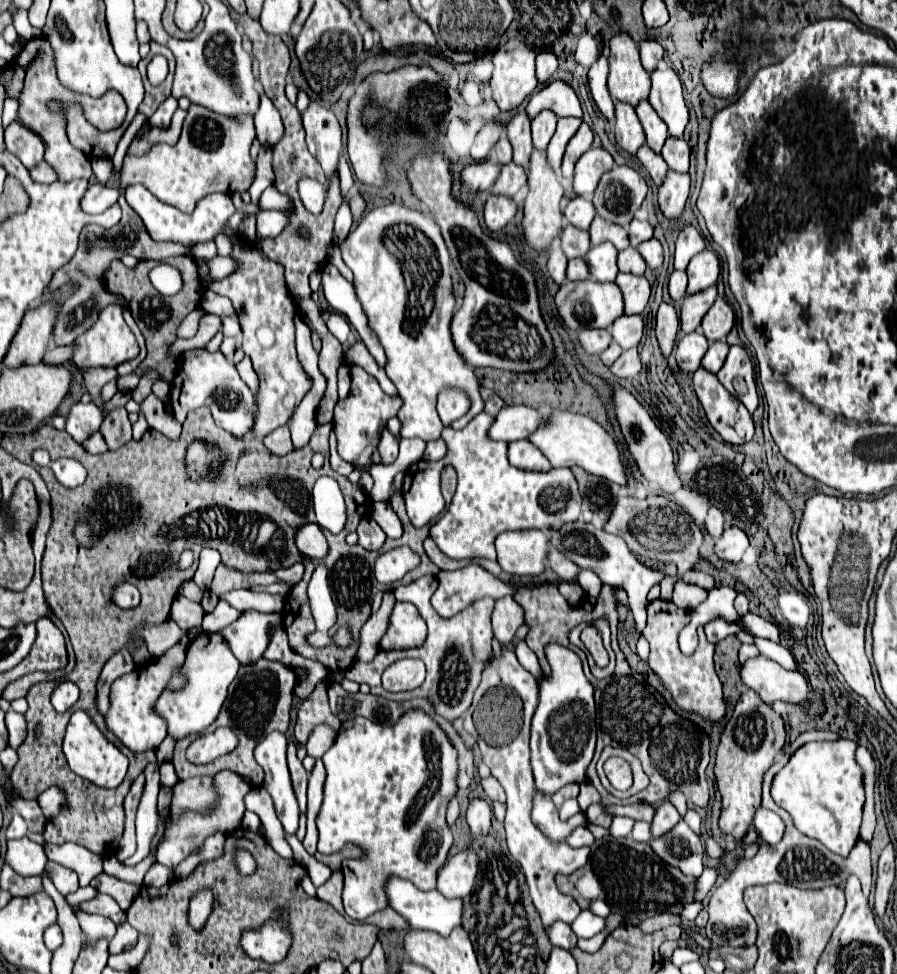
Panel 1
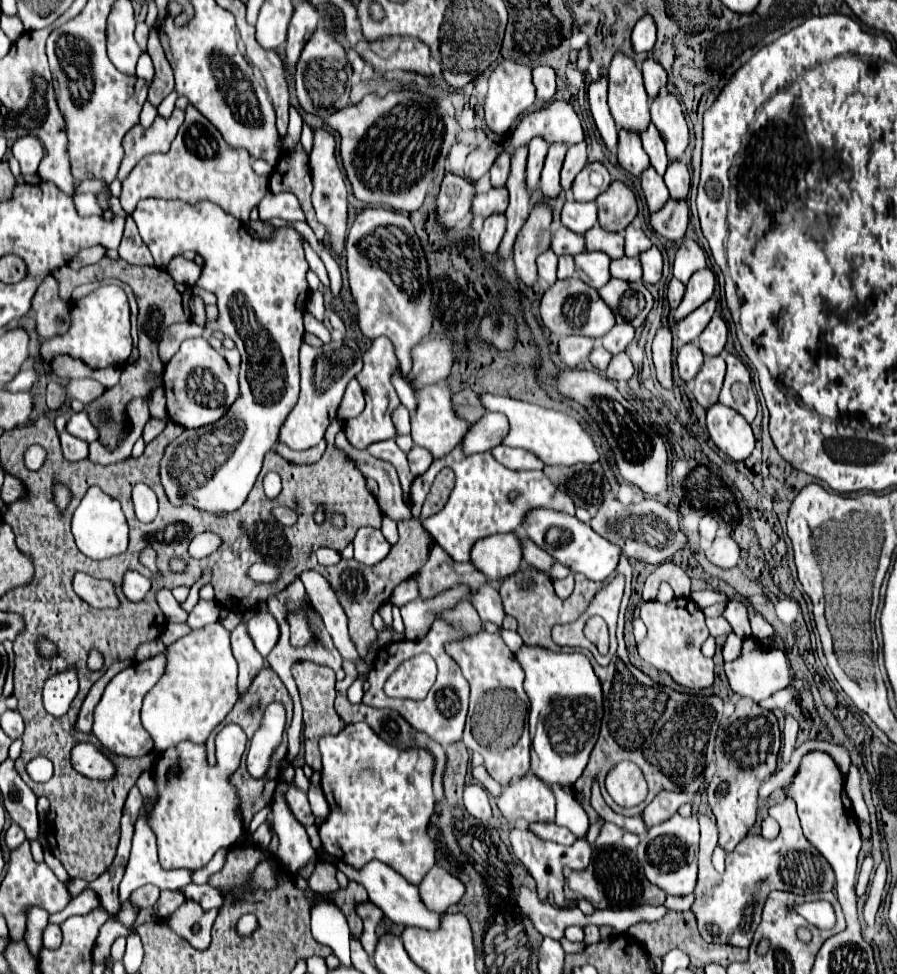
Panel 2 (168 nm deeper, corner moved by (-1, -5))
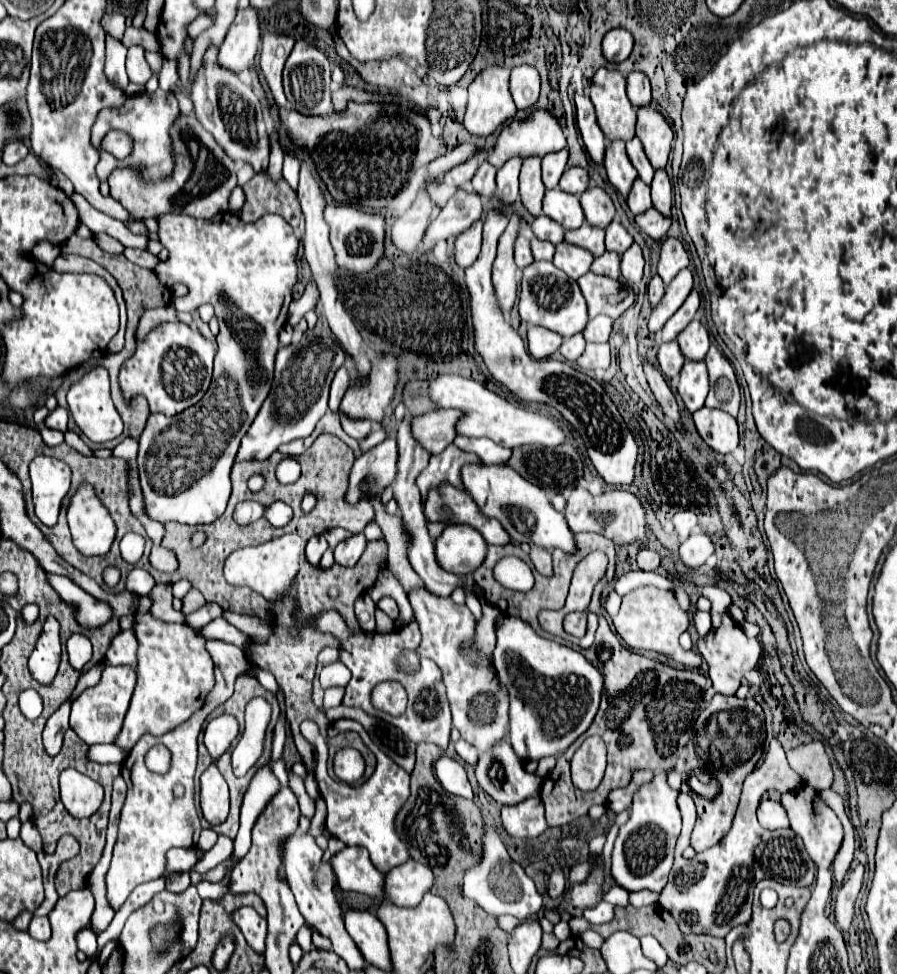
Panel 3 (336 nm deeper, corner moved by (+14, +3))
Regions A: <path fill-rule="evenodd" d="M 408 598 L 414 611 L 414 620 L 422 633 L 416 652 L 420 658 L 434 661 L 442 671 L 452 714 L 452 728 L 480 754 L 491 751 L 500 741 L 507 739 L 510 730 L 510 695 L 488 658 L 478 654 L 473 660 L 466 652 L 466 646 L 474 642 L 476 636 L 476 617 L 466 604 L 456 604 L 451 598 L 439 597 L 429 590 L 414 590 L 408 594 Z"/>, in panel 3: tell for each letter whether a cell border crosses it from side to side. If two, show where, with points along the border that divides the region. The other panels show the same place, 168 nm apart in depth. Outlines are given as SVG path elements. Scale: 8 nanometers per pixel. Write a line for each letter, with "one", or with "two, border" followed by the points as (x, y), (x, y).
A: one

